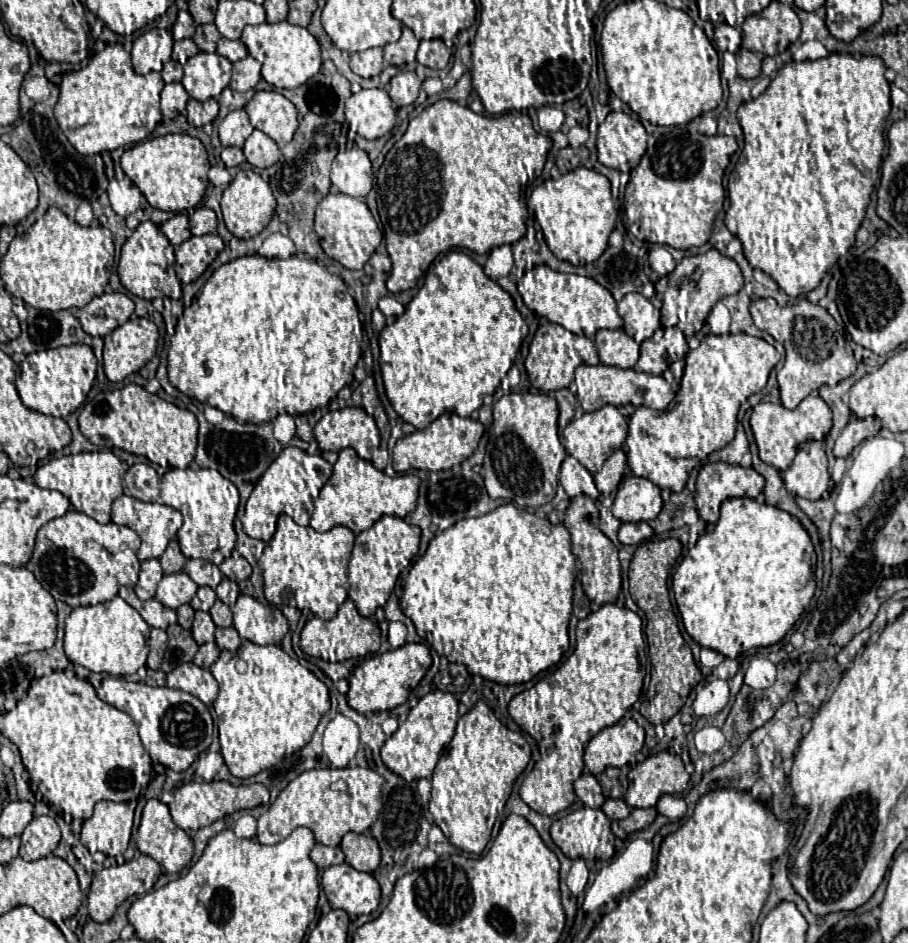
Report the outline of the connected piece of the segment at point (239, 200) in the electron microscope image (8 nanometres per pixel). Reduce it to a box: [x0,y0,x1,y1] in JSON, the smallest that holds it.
[221,169,275,239]

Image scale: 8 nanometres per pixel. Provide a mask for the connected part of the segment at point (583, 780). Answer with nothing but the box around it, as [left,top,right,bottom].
[575,771,605,809]

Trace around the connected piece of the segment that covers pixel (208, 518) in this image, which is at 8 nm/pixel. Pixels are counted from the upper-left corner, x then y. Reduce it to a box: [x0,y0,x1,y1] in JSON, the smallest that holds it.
[159,469,239,563]

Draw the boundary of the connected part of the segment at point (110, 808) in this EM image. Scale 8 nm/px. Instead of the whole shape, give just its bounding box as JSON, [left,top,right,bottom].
[81,801,133,855]

